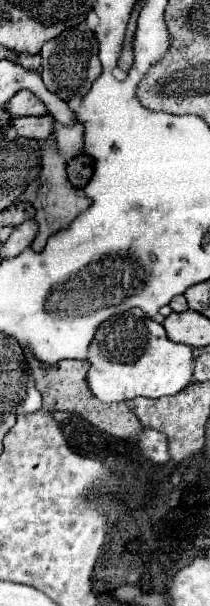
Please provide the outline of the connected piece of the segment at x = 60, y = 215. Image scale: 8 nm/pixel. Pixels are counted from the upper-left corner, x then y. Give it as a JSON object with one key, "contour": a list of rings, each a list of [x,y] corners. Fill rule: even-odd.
{"contour":[[[53,136],[47,140],[47,148],[43,152],[43,170],[41,170],[41,188],[39,188],[39,194],[37,194],[37,200],[33,202],[33,208],[35,208],[35,220],[39,224],[39,232],[31,244],[33,250],[41,252],[45,248],[45,242],[49,236],[53,236],[55,232],[67,228],[83,210],[87,210],[91,206],[91,200],[77,192],[77,188],[67,180],[67,172],[65,172],[65,160],[55,152],[55,146],[53,146]]]}

